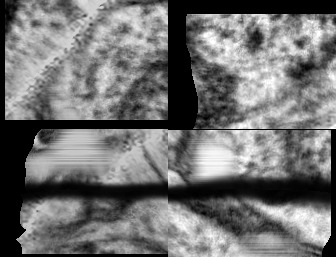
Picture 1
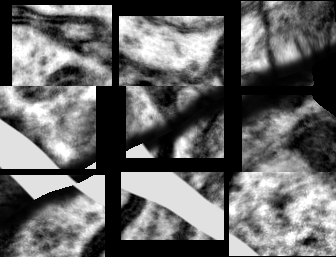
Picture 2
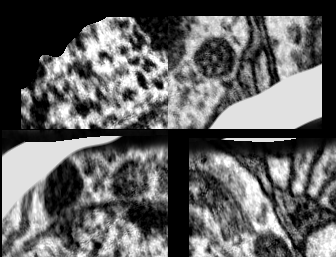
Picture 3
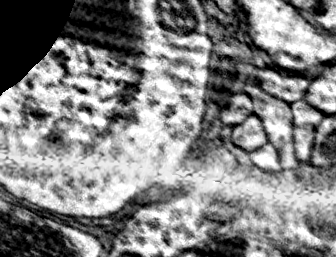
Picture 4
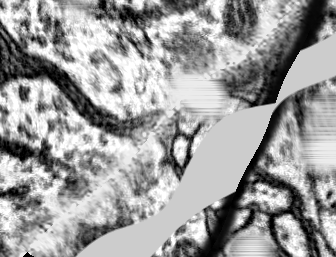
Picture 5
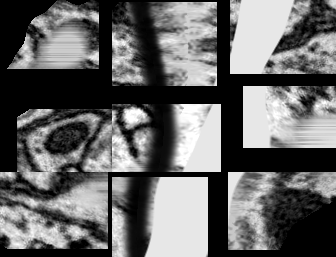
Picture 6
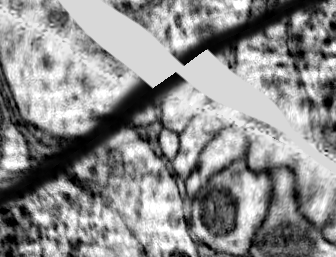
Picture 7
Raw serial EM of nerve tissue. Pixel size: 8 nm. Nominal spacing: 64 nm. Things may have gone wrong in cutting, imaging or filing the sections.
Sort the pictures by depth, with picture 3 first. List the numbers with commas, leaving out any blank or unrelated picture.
3, 4, 6, 2, 5, 1, 7

